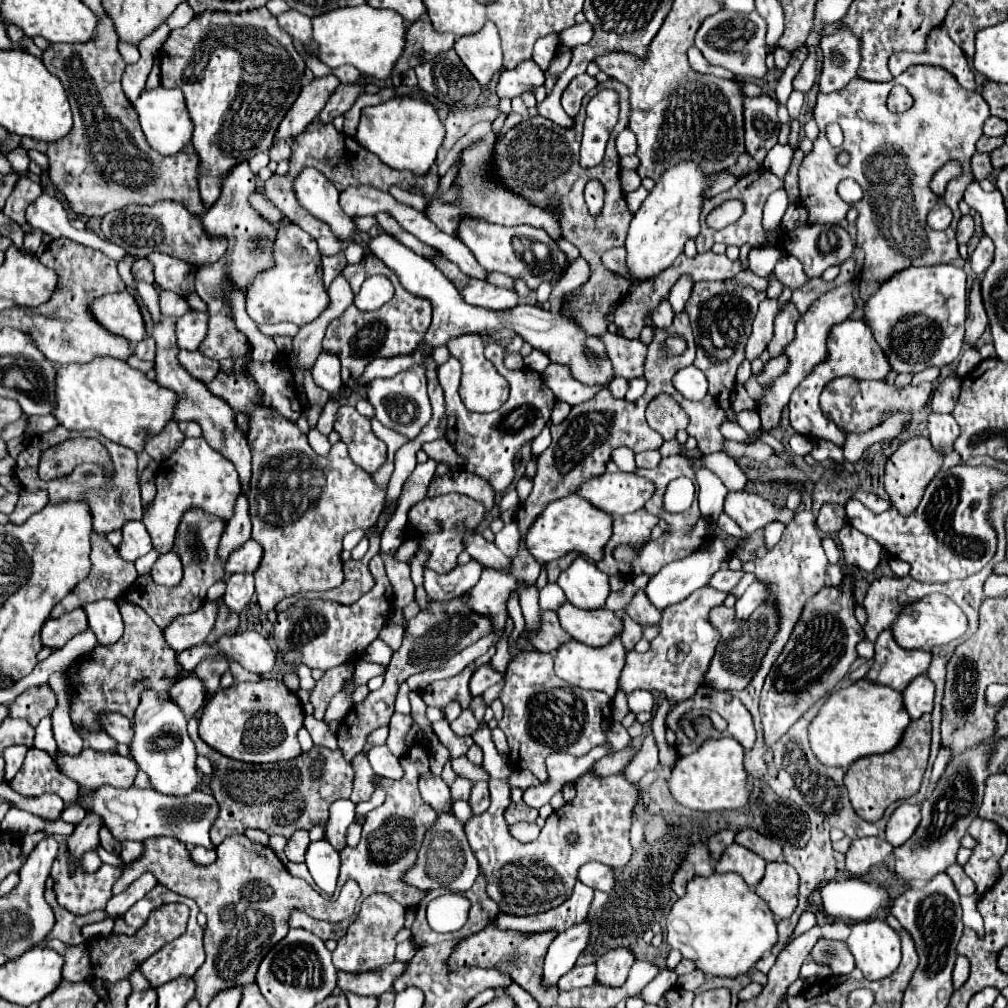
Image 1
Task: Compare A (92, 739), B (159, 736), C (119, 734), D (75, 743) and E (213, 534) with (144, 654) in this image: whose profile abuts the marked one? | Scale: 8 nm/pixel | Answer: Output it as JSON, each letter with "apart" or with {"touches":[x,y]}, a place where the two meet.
{"A":{"touches":[89,731]},"B":{"touches":[141,699]},"C":{"touches":[113,713]},"D":{"touches":[69,711]},"E":{"touches":[145,612]}}

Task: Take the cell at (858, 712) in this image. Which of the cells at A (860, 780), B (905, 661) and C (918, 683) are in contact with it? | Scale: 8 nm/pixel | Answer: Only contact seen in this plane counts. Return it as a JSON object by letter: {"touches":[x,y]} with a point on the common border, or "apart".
{"A":{"touches":[880,753]},"B":{"touches":[882,684]},"C":{"touches":[905,707]}}

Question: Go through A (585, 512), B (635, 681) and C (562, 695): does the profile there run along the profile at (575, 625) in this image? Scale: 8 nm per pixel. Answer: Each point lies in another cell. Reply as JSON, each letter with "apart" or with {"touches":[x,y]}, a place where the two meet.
{"A":"apart","B":"apart","C":"apart"}

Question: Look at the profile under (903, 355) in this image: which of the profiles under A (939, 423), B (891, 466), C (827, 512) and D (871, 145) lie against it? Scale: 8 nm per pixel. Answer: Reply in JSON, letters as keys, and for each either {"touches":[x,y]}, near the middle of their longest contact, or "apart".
{"A":"apart","B":"apart","C":"apart","D":{"touches":[913,266]}}

